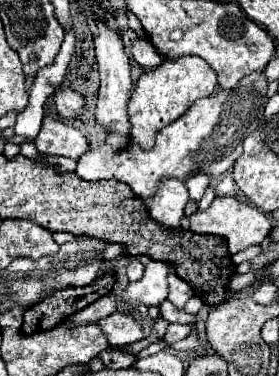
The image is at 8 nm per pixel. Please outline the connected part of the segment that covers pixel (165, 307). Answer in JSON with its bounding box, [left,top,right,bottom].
[160,300,196,324]

